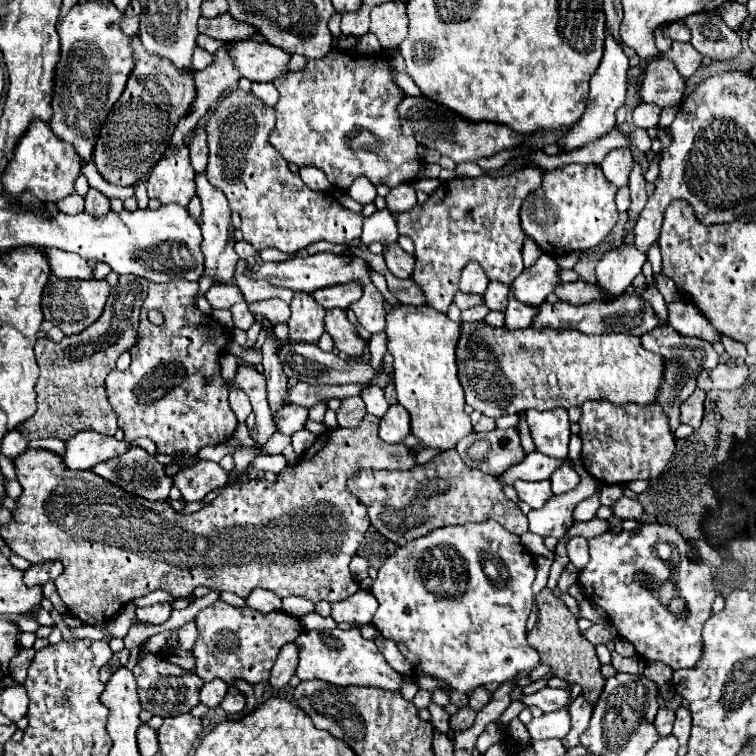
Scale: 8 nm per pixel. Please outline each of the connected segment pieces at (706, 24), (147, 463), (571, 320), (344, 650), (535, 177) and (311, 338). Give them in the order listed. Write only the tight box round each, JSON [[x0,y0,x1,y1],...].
[[680,13,740,61],[92,447,172,501],[532,293,660,337],[296,629,414,691],[394,167,541,311],[275,293,326,345]]

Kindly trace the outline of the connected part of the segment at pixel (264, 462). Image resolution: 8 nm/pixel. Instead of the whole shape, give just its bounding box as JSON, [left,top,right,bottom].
[248,455,288,473]

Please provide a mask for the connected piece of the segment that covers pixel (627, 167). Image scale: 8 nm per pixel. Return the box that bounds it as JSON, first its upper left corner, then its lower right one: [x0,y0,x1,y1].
[600,147,634,187]

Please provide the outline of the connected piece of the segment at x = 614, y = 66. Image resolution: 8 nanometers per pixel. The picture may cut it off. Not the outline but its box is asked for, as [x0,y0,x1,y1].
[558,33,628,153]

